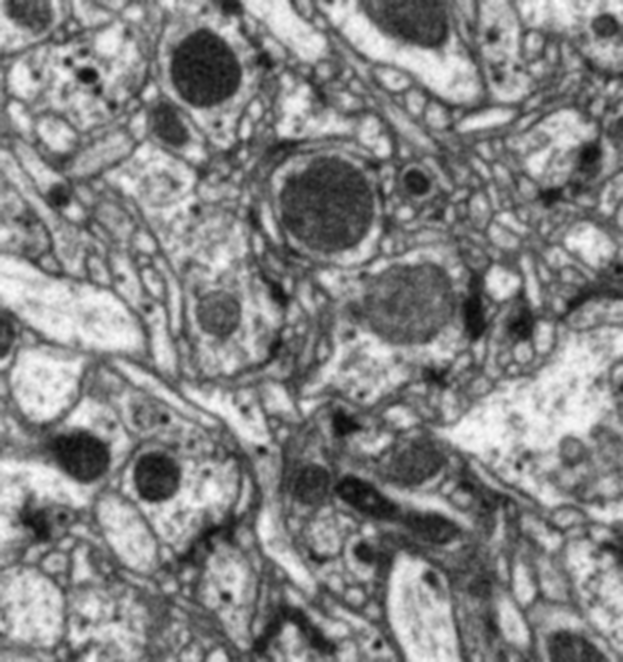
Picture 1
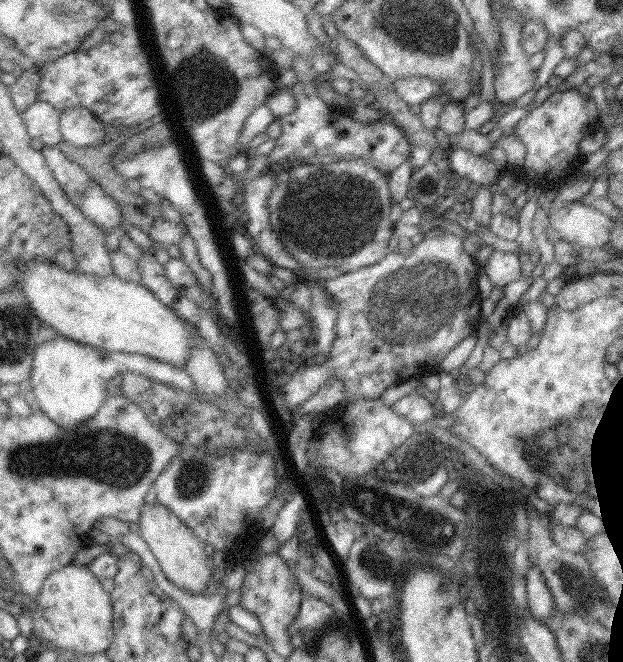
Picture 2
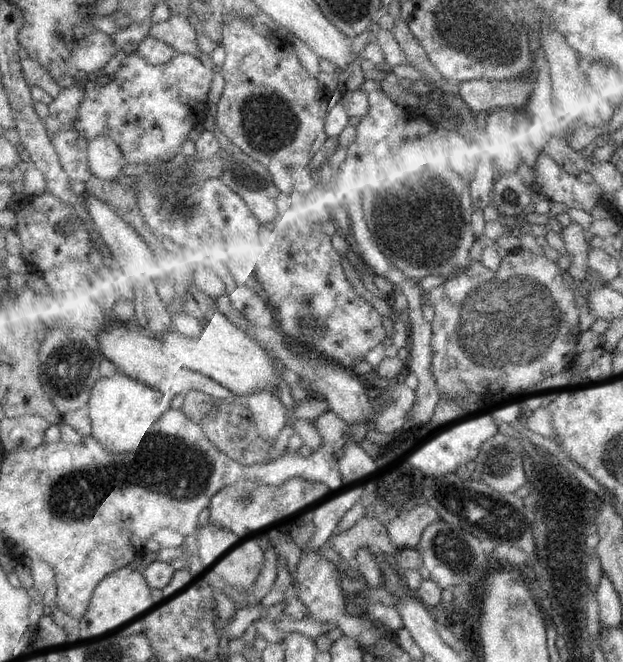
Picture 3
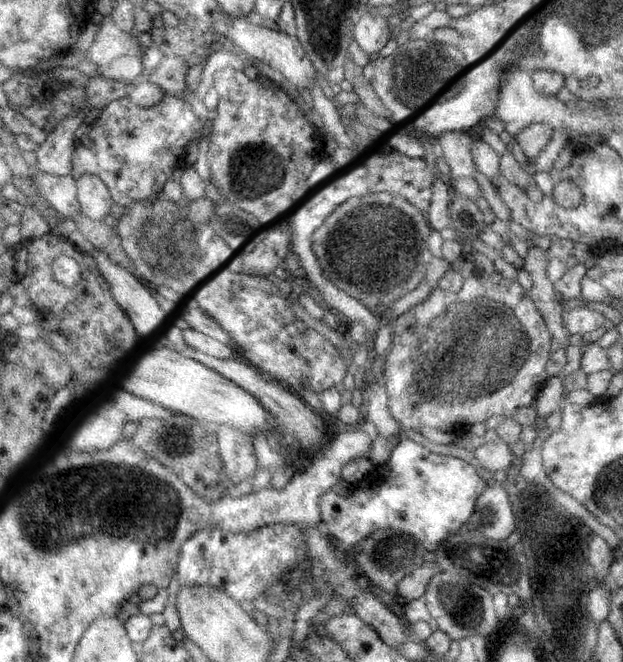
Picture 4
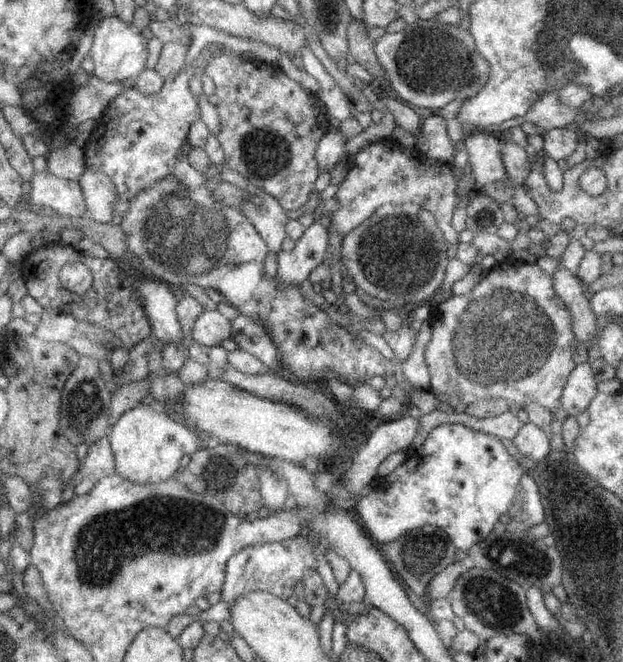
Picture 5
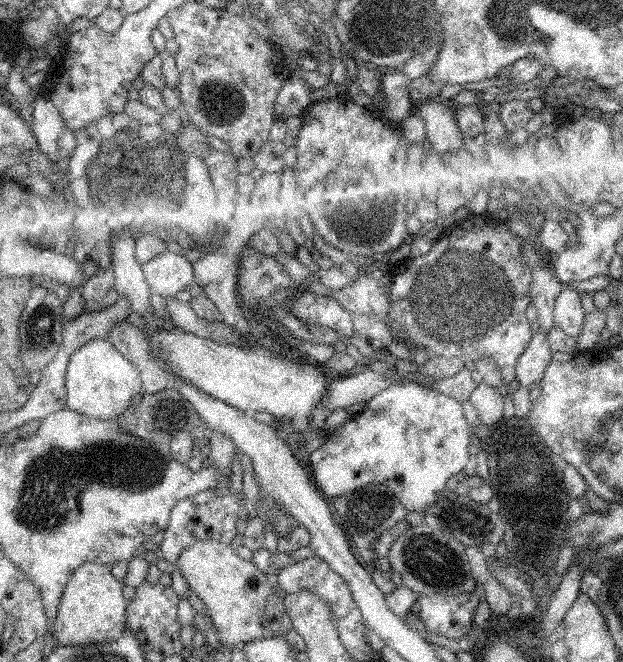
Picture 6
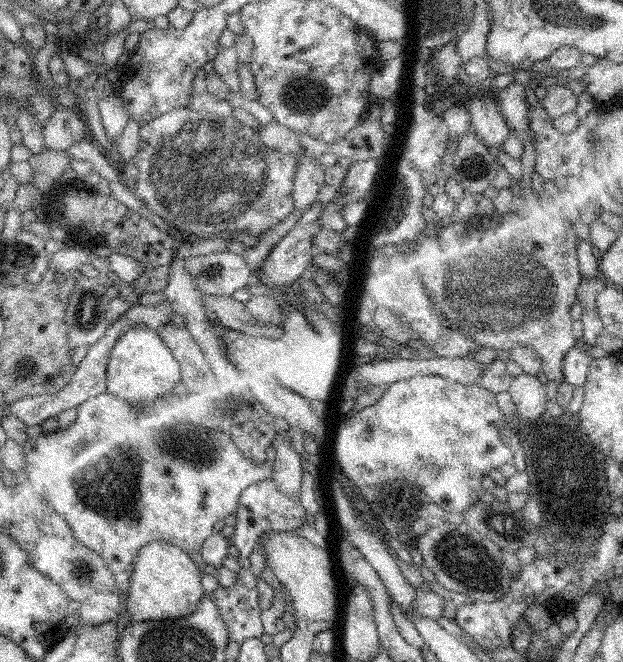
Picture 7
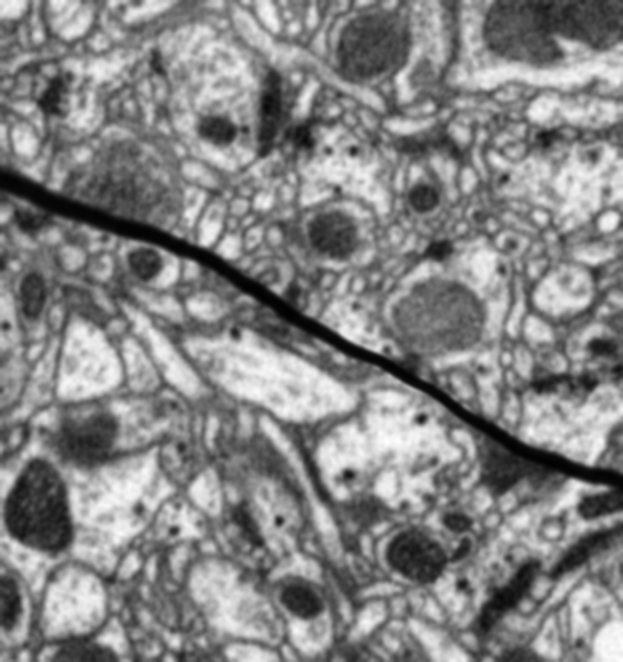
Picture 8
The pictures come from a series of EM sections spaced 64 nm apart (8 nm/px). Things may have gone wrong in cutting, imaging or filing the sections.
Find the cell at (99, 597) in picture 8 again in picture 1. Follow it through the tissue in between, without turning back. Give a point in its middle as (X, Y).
(26, 609)

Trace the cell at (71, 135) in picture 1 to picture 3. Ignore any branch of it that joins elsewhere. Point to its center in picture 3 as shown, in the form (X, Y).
(107, 161)

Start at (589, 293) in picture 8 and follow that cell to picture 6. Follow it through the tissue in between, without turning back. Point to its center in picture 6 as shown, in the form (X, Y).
(588, 259)

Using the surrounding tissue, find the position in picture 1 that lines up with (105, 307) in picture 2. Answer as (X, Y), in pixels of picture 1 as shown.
(85, 312)

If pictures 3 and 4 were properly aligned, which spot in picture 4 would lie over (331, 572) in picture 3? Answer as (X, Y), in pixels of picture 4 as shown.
(337, 634)

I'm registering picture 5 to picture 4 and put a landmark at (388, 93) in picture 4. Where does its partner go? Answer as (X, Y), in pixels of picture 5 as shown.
(398, 68)

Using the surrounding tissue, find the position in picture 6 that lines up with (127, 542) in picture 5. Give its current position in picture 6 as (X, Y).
(73, 479)

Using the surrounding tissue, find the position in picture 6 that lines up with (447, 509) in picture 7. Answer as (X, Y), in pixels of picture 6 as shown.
(414, 512)

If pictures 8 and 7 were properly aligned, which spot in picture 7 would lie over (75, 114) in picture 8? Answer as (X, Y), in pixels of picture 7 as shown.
(156, 83)

